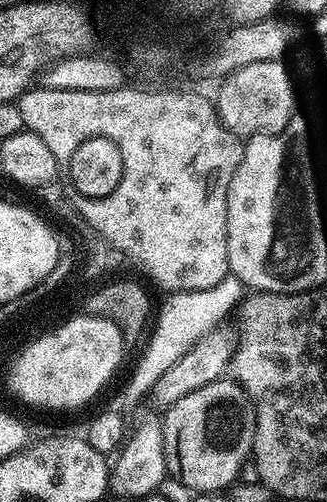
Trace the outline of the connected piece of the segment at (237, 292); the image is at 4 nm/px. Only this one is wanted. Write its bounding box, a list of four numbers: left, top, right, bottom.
[120,276,244,402]

